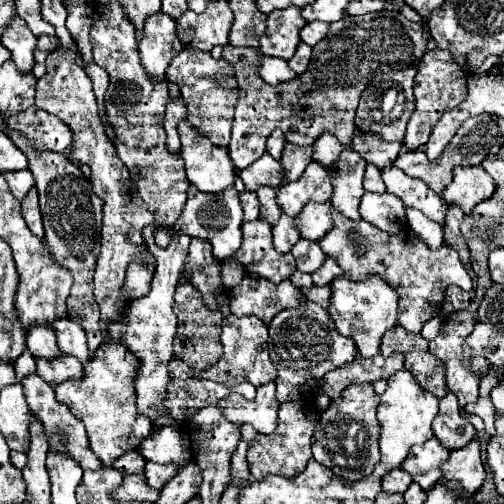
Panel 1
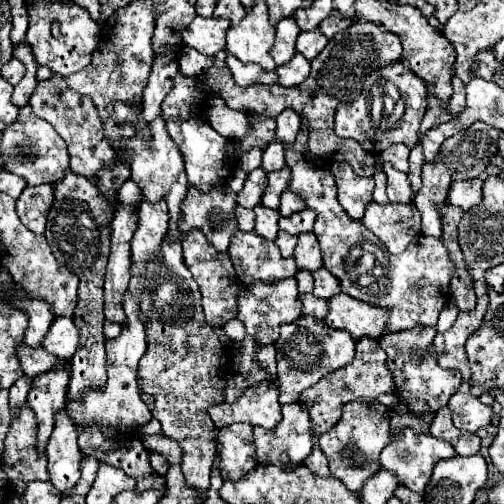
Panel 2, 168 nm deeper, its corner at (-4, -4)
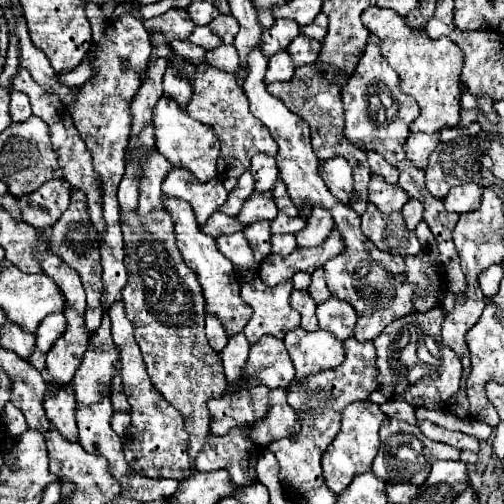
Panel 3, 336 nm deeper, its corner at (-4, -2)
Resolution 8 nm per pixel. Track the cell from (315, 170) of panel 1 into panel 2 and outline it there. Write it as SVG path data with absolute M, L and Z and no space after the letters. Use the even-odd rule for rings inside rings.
M285 189L281 193L281 207L279 207L279 213L283 217L291 217L293 213L299 213L303 211L305 205L303 205L303 199L301 197L295 197L295 193L291 193L289 189Z

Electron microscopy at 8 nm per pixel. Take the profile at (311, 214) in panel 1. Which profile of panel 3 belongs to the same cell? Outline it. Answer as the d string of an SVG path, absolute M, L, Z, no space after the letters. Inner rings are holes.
M279 213L273 221L271 221L271 233L299 233L303 227L307 225L307 221L303 217L289 217Z

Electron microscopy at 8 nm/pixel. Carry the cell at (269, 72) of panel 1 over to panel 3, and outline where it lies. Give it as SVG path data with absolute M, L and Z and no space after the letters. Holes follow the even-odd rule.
M219 45L211 51L207 51L207 57L205 61L215 67L215 69L221 69L221 71L231 71L235 73L239 69L239 55L235 51L233 45Z

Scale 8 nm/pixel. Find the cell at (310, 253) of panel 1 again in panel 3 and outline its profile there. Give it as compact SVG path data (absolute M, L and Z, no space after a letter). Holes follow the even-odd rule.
M315 207L311 211L311 217L307 219L307 227L297 233L297 245L299 247L315 247L315 245L323 243L331 231L333 231L331 215L325 209Z

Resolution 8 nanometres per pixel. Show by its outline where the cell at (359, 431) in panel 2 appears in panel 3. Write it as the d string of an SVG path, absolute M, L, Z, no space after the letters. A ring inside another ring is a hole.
M357 401L343 409L341 431L337 433L333 443L325 449L323 459L321 459L325 483L333 493L337 493L337 495L343 493L349 487L349 483L353 481L353 477L357 477L365 471L371 471L373 457L379 451L379 427L381 427L383 419L385 419L385 415L383 415L381 407L371 401Z

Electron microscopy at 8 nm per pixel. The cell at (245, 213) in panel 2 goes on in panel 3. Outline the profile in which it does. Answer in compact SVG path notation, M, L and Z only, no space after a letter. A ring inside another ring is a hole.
M215 211L215 215L211 215L211 219L201 227L203 233L219 237L219 235L231 235L235 231L243 231L243 223L239 223L237 217L231 215L223 215L221 211Z

